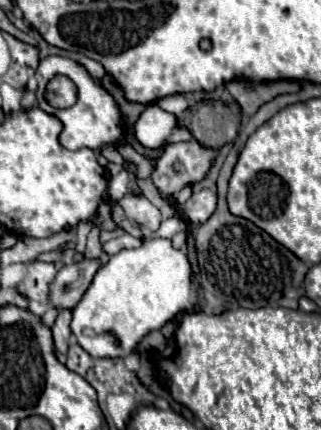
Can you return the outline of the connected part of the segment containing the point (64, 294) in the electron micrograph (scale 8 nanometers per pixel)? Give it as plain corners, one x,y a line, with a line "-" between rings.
83,258
71,266
63,266
57,278
51,282
51,302
57,308
75,308
83,292
89,288
93,274
99,270
99,260

